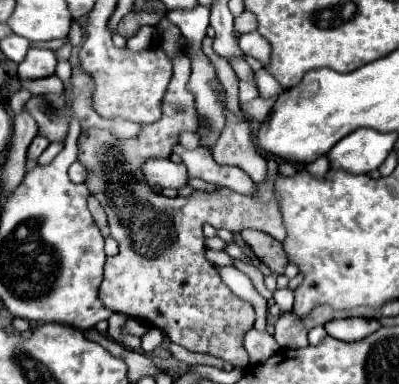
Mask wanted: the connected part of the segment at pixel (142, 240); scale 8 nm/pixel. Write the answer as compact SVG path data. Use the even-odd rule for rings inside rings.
M167 18L159 22L157 30L163 50L173 58L173 78L163 100L163 118L155 124L143 124L135 138L115 140L111 132L91 128L91 132L81 132L77 140L77 160L87 168L85 184L105 208L111 238L119 244L119 254L105 262L105 278L99 296L109 310L161 328L171 342L191 352L211 354L233 366L245 368L243 336L255 322L255 308L251 302L235 296L221 280L217 268L205 258L203 224L234 233L257 228L283 242L287 230L275 196L275 178L279 170L275 160L269 160L267 184L257 186L259 194L255 198L231 192L229 188L219 188L215 194L195 192L191 198L167 198L143 180L139 170L145 160L169 158L179 144L179 134L195 132L197 128L193 94L185 88L191 64L175 44L181 32Z

